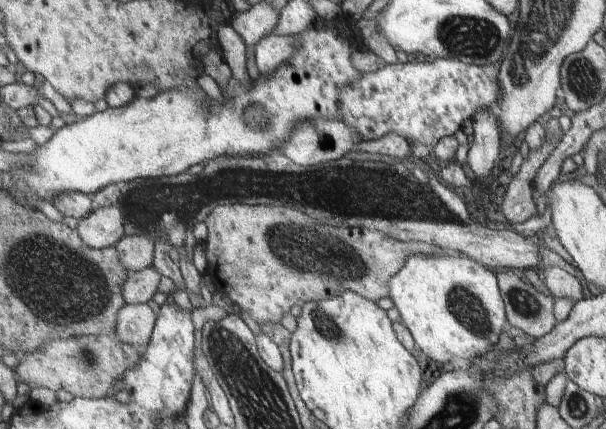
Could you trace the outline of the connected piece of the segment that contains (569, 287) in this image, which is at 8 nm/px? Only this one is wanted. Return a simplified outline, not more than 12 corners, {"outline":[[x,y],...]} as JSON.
{"outline":[[559,267],[544,269],[555,298],[574,304],[588,298],[584,283]]}

